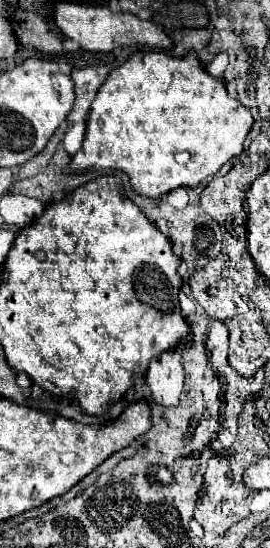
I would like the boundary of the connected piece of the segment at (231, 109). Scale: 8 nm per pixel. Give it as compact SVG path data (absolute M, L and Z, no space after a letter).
M138 51L132 53L126 63L116 67L102 83L86 123L86 139L82 149L72 157L70 169L122 169L128 173L136 193L144 197L160 197L176 187L196 187L206 177L216 175L224 163L242 153L244 139L254 121L250 109L228 95L224 81L212 77L194 51L182 59L168 57L160 51Z

